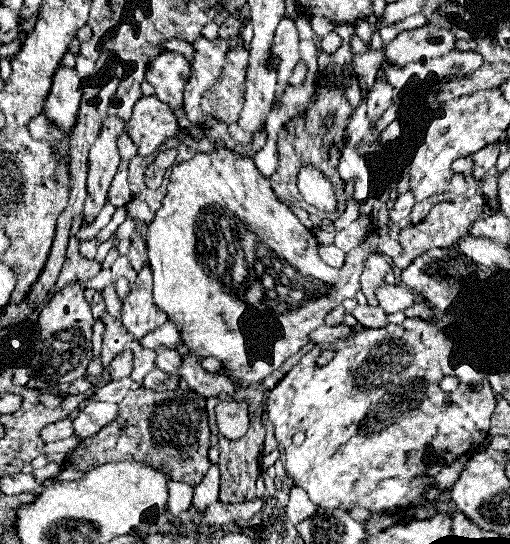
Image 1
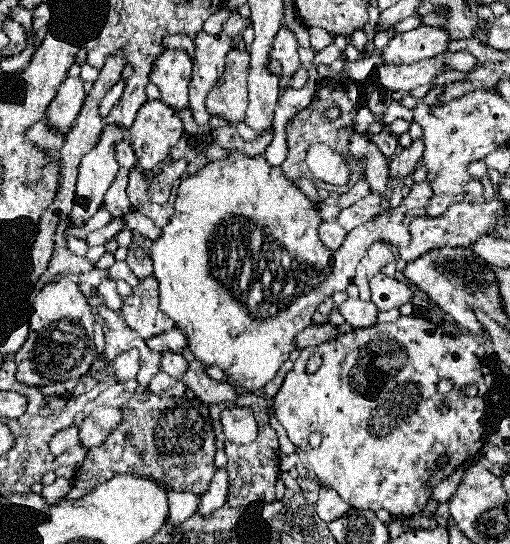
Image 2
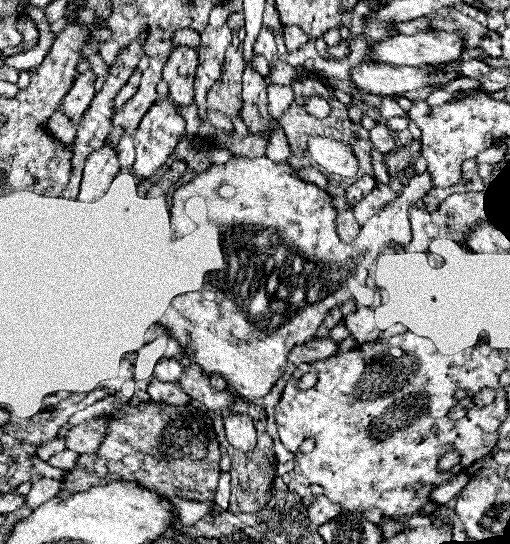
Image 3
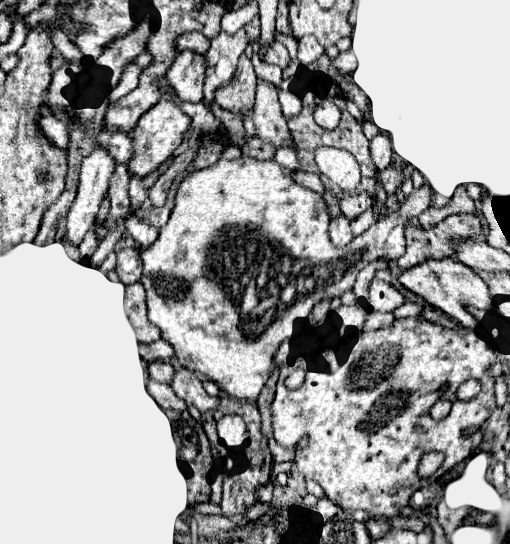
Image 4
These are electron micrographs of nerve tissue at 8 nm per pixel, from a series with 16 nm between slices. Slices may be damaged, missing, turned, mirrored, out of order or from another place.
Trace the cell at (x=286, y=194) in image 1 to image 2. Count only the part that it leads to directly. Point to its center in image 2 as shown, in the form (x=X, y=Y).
(x=307, y=128)

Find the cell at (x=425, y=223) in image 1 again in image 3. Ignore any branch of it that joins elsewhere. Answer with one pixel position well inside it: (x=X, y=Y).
(x=459, y=213)

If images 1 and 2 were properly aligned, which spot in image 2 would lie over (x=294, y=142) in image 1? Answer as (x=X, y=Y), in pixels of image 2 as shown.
(x=301, y=129)

